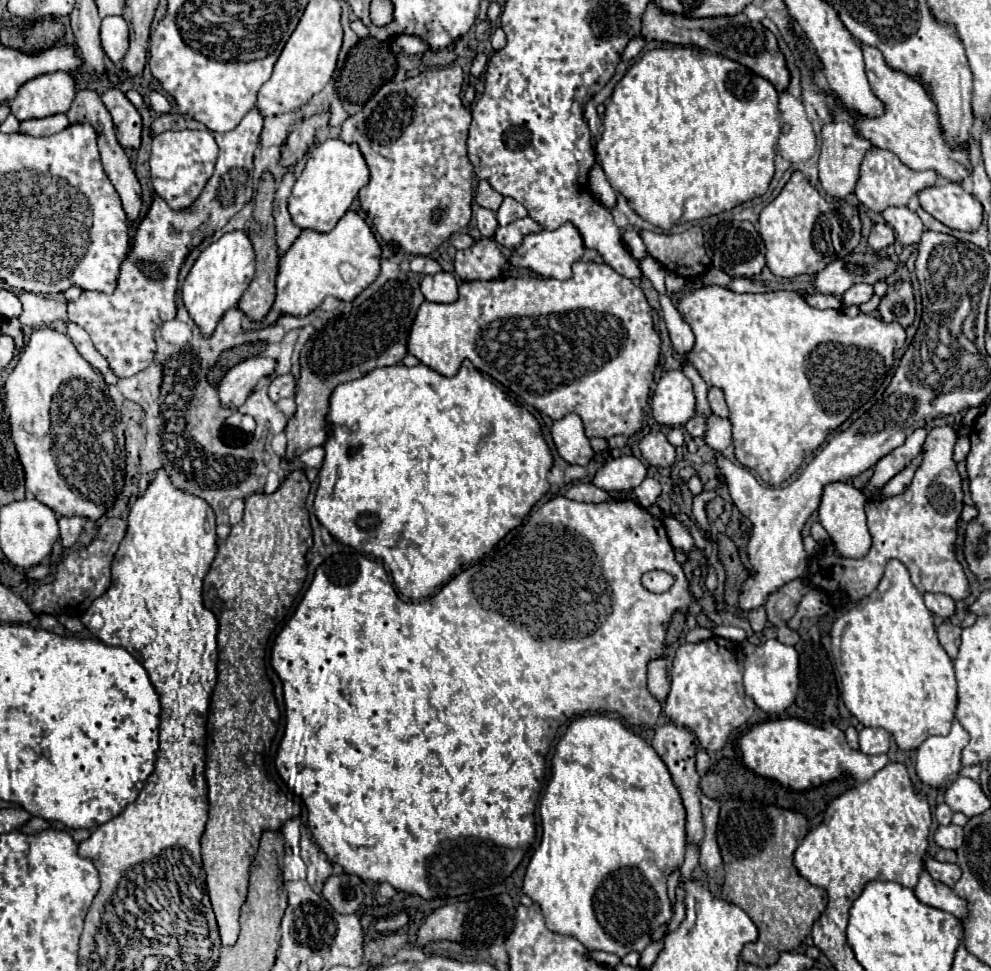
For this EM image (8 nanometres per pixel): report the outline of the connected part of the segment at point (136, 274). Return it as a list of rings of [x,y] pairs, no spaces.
[[[252,108],[234,130],[224,134],[212,132],[220,148],[220,156],[202,194],[182,210],[172,210],[164,198],[154,194],[146,218],[136,228],[134,248],[128,250],[120,266],[116,290],[110,296],[84,290],[78,300],[68,302],[68,320],[80,324],[90,334],[94,348],[106,358],[116,378],[134,376],[154,360],[154,332],[162,322],[176,318],[178,274],[190,246],[198,246],[202,240],[210,238],[236,212],[240,212],[246,202],[252,200],[252,160],[258,148],[262,124],[264,118],[256,108]]]

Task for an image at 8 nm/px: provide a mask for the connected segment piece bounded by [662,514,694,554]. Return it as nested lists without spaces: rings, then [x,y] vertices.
[[[668,514],[662,522],[666,526],[666,532],[668,532],[668,538],[670,538],[672,546],[676,550],[682,550],[682,552],[690,554],[692,548],[694,548],[694,538],[692,538],[690,530],[687,530],[674,514]]]

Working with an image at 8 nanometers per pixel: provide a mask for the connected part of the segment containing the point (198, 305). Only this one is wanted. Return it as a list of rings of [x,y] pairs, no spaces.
[[[244,230],[228,232],[202,250],[202,254],[194,262],[190,274],[182,284],[182,298],[184,298],[186,310],[200,326],[204,336],[210,336],[218,320],[224,316],[224,312],[238,304],[244,290],[254,278],[254,266],[256,266],[254,246]]]

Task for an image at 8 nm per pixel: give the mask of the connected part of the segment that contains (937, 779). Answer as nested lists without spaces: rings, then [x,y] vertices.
[[[954,720],[946,736],[930,736],[916,752],[918,778],[932,788],[944,788],[950,778],[958,776],[962,770],[960,758],[968,738],[968,732],[958,720]]]

